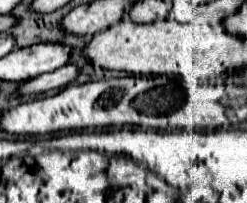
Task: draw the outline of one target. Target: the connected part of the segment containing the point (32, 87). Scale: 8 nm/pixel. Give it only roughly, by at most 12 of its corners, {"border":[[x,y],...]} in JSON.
{"border":[[76,65],[26,81],[20,93],[44,93],[66,87],[80,73]]}

